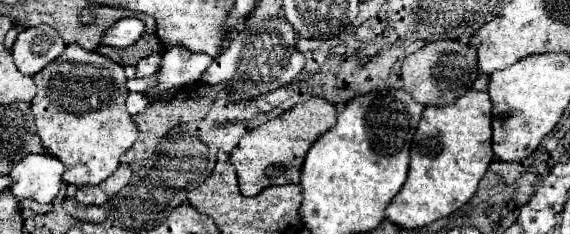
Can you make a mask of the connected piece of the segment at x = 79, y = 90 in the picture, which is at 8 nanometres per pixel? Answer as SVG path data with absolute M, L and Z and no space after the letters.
M71 44L65 52L33 76L37 94L31 102L37 134L43 148L65 164L63 182L73 186L95 186L111 176L119 158L137 140L137 124L125 108L125 68L107 56Z

